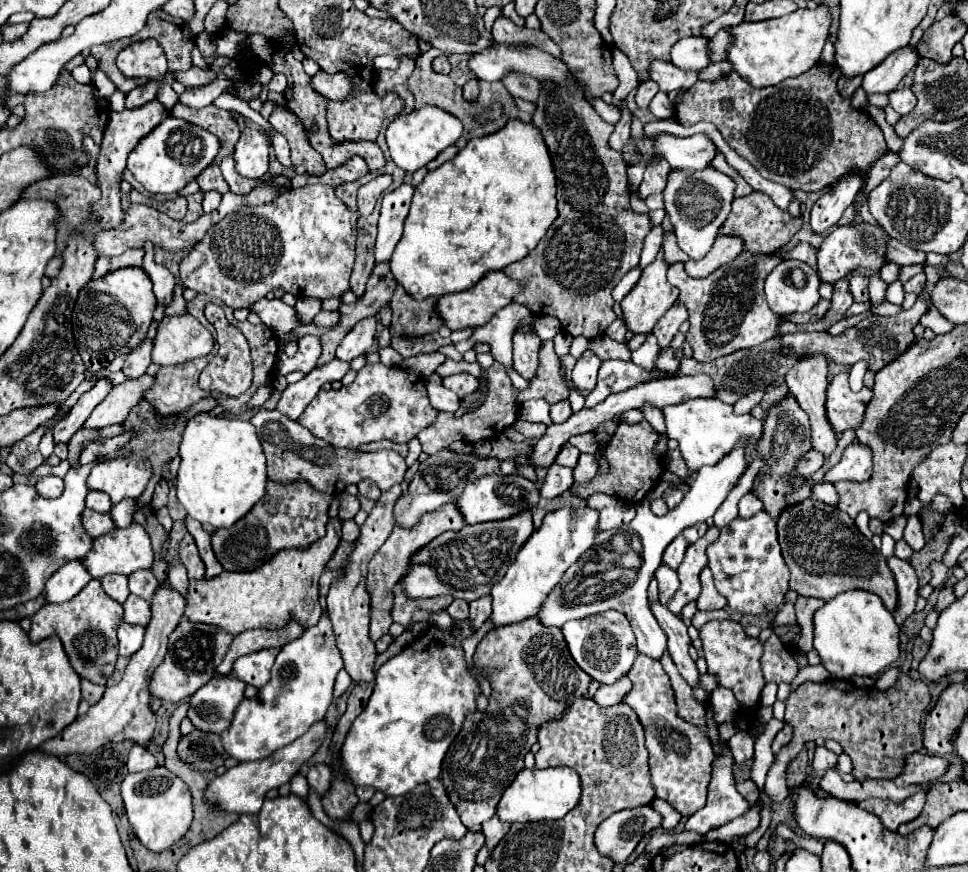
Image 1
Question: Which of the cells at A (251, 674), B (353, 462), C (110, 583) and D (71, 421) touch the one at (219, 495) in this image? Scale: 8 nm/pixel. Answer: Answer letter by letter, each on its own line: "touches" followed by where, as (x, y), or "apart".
A: apart
B: touches (261, 447)
C: apart
D: apart

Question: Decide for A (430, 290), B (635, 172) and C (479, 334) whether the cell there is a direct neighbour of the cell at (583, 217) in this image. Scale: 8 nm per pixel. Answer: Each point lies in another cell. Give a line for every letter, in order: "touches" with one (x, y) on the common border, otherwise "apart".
A: touches (555, 196)
B: touches (627, 181)
C: touches (523, 304)

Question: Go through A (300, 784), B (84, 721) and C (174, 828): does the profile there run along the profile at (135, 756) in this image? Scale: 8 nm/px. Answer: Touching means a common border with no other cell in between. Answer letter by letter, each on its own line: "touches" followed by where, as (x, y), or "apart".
A: apart
B: touches (141, 745)
C: touches (145, 770)

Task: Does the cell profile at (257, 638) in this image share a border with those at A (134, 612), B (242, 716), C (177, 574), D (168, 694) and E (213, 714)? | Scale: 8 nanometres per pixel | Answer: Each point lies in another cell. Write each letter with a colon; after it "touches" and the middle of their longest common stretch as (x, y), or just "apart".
A: apart
B: touches (293, 639)
C: apart
D: touches (224, 654)
E: touches (223, 675)

